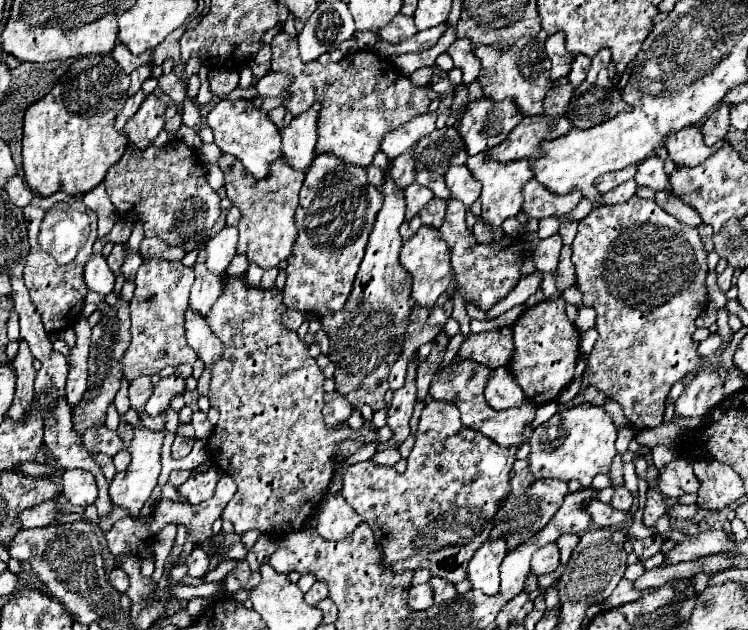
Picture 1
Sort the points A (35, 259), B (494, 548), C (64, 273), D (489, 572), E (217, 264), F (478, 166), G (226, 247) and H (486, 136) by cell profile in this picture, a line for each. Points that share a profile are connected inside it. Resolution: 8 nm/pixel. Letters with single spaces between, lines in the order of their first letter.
A C
B D
E G
F
H

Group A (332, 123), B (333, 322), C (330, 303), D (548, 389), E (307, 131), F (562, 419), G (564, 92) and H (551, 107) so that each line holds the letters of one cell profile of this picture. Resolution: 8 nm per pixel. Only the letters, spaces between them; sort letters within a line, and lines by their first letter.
A
B
C
D
E
F
G H

